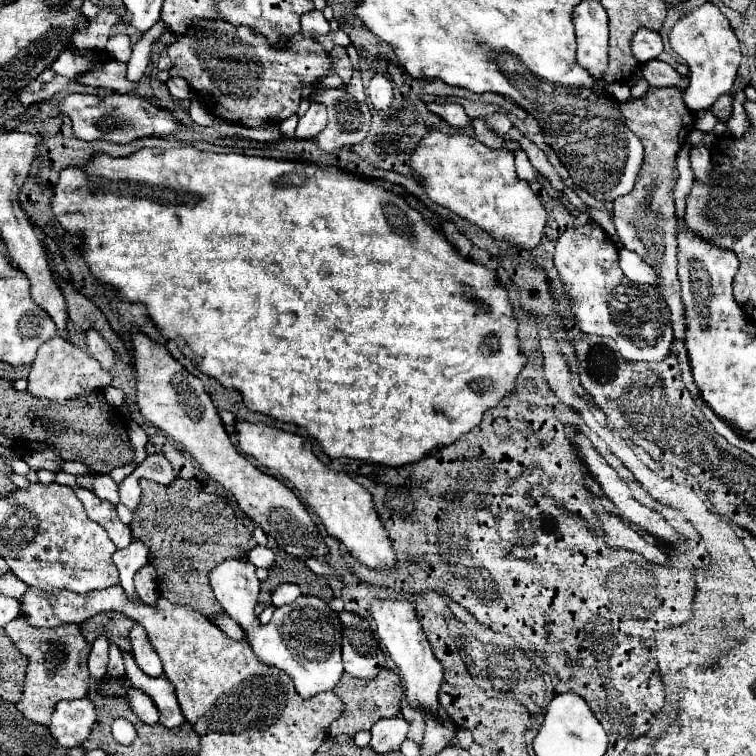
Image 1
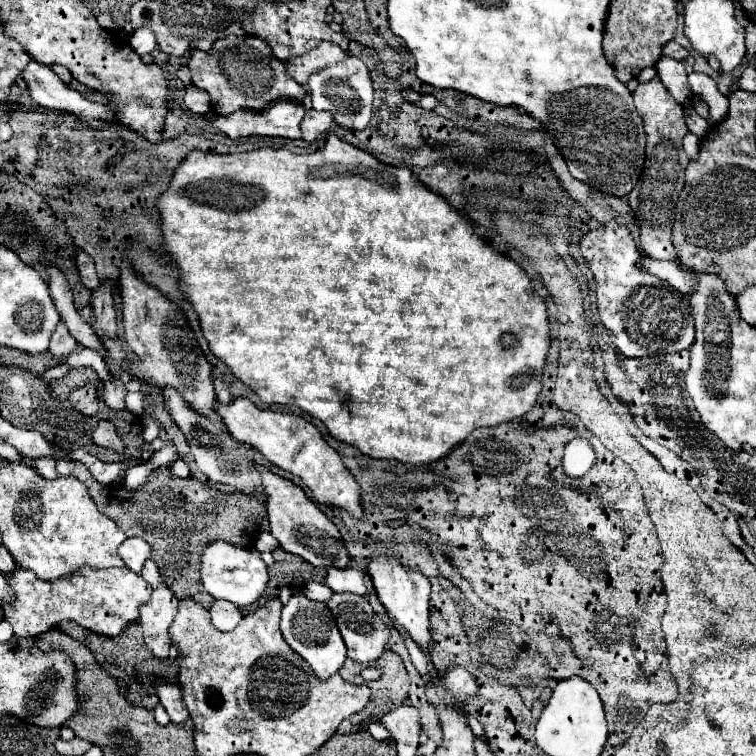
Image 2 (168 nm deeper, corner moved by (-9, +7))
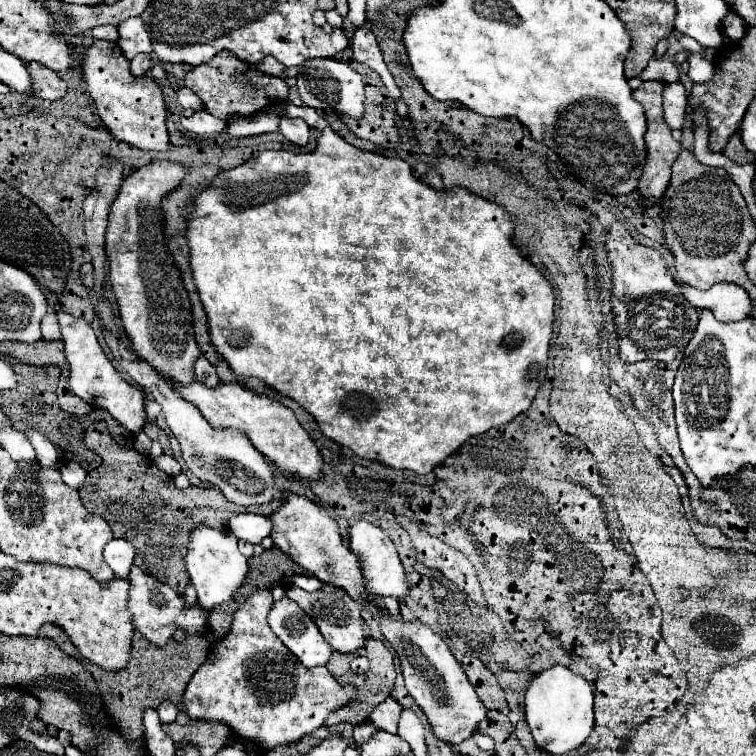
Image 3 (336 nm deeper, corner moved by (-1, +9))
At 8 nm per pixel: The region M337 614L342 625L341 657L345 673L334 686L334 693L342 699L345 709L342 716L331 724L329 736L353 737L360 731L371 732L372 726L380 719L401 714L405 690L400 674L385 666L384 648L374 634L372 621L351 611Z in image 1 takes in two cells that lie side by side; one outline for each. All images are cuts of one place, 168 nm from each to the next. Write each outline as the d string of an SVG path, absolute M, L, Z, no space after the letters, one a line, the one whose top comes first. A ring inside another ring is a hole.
M342 611L337 614L342 625L341 657L345 673L364 680L376 677L376 674L385 667L385 653L374 634L372 621L351 611Z
M385 666L376 674L376 677L369 680L344 673L334 686L334 693L342 699L345 709L342 716L331 724L329 736L348 735L353 737L360 731L371 732L372 726L380 719L397 717L401 714L401 700L404 698L405 690L400 674Z

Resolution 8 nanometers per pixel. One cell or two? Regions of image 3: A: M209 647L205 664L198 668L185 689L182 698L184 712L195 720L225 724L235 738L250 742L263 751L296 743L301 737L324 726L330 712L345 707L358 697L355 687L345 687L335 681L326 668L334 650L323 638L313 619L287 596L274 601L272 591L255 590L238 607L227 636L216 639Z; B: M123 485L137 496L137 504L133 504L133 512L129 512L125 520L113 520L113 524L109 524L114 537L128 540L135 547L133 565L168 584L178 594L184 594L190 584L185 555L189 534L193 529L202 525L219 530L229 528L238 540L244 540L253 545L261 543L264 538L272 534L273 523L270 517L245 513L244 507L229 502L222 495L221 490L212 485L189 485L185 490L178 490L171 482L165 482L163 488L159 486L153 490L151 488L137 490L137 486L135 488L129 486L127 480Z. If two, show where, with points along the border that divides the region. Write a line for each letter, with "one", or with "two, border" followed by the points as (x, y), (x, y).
A: two, border (274, 601), (267, 612), (267, 623), (272, 632), (306, 667), (325, 666)
B: two, border (244, 513), (234, 513), (226, 521), (229, 527)

